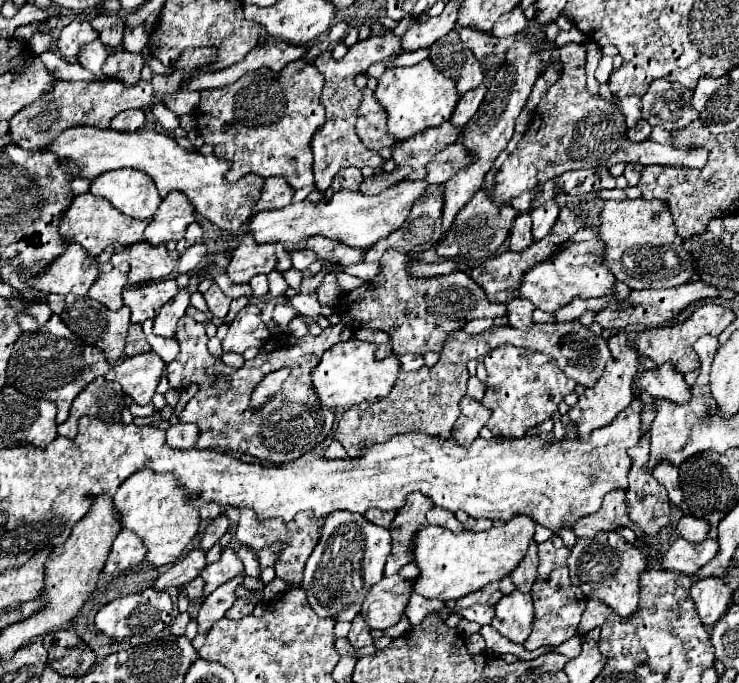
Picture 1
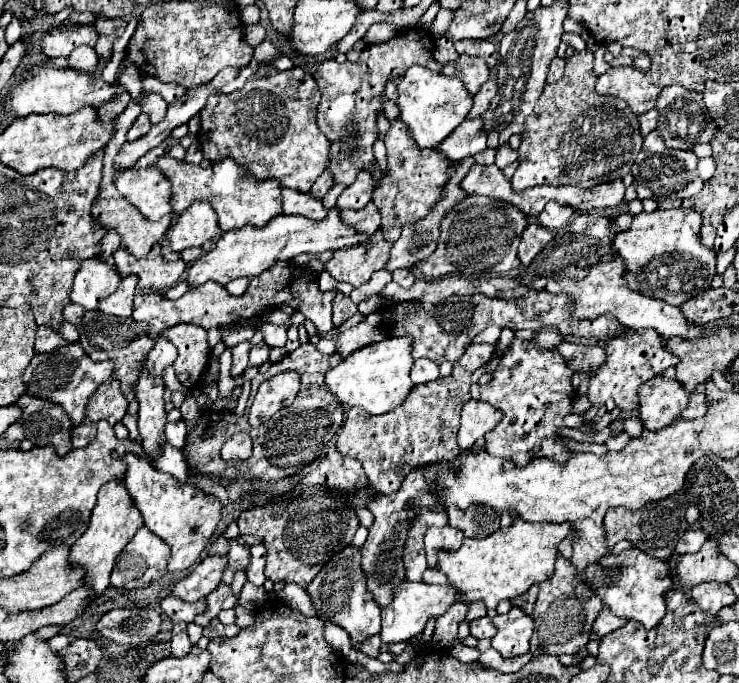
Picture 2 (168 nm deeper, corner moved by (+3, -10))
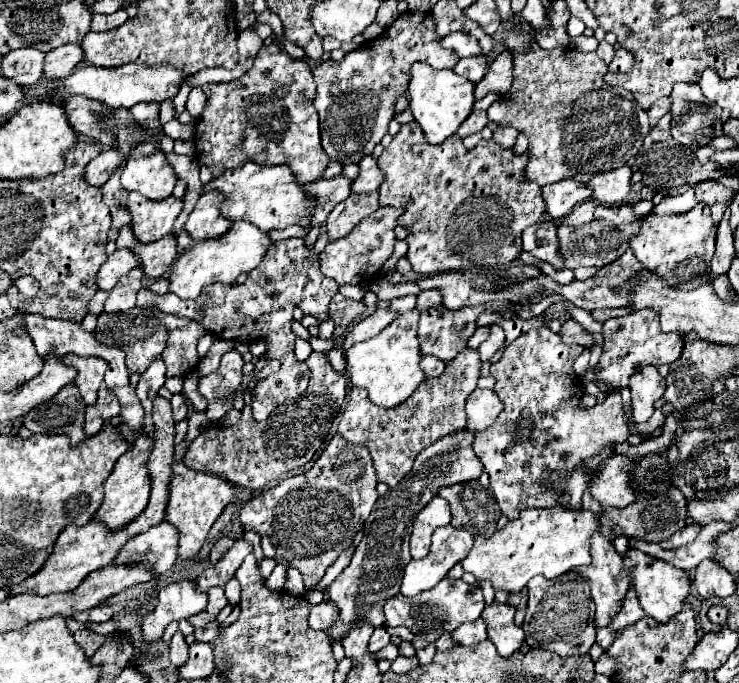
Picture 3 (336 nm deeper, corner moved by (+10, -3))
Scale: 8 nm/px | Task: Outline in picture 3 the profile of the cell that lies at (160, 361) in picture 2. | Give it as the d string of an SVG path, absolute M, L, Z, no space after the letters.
M158 358L142 374L142 378L140 378L138 386L136 386L136 394L138 394L138 398L140 398L142 406L144 406L144 412L146 412L146 416L144 416L144 432L146 434L152 434L152 428L154 428L154 424L152 424L152 408L154 408L154 398L158 396L158 390L166 382L164 372L166 372L164 370L164 360Z

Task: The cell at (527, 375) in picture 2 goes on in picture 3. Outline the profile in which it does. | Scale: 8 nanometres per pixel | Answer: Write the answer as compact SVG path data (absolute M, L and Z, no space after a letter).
M540 326L516 338L504 350L502 358L490 368L490 374L496 378L494 392L506 408L490 428L476 434L474 452L488 472L498 506L508 520L516 520L516 516L526 508L552 508L558 504L556 492L544 492L544 488L540 488L540 480L544 480L544 476L550 476L552 472L570 472L608 442L626 442L630 436L620 394L610 394L604 404L596 406L596 410L584 410L578 406L584 396L584 386L576 378L572 364L582 350L584 348L578 344L564 344L560 334L552 332L548 326Z

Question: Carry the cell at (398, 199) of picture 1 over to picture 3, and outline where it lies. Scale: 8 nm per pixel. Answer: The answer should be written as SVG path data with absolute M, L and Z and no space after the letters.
M238 220L232 224L232 228L218 240L202 240L196 242L192 248L182 252L170 272L170 292L174 292L180 298L196 298L200 296L202 288L214 282L224 282L224 284L234 284L240 274L252 272L260 260L264 258L268 246L272 240L254 228L252 224Z

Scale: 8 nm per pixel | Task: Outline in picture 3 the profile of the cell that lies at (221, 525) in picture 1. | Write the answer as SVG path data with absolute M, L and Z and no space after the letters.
M220 538L216 544L214 544L214 548L212 548L212 552L210 552L210 562L216 562L216 560L220 560L220 556L224 556L224 552L230 548L234 544L234 540L232 538Z

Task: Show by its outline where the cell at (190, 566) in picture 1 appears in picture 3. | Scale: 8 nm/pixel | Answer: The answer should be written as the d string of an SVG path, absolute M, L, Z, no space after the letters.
M236 540L236 544L220 558L220 562L210 564L204 574L196 580L198 592L208 592L212 586L226 586L230 578L234 578L236 568L240 568L242 560L252 552L252 546L244 540Z

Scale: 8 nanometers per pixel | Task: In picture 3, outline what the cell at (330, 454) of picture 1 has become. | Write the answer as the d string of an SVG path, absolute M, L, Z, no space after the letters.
M336 434L308 472L286 478L246 502L240 510L240 522L244 530L270 536L272 544L276 544L276 558L290 560L302 572L306 590L312 590L364 526L378 500L376 484L368 448Z

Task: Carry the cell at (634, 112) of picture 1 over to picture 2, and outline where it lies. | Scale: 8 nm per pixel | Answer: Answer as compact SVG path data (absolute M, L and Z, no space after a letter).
M651 109L651 111L643 113L643 115L639 115L639 127L641 127L641 135L643 135L643 137L645 137L649 131L655 129L655 125L657 125L657 115L659 115L657 109Z

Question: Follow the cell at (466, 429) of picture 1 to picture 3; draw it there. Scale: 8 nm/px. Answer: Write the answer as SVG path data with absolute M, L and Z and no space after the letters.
M476 388L468 400L466 400L466 414L468 414L468 430L470 432L482 432L486 430L498 414L504 410L504 404L492 390Z

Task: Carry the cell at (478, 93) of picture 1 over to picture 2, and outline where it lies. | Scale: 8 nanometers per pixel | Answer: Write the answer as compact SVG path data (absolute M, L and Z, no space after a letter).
M489 79L485 85L481 85L481 89L473 95L473 107L471 107L469 115L467 115L467 119L481 117L485 113L485 109L489 107L495 93L497 93L497 81L495 79Z

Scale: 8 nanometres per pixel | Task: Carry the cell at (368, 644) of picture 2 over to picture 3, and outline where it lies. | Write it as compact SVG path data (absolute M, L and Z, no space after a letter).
M380 626L380 628L376 628L374 630L374 634L372 634L372 638L370 638L370 652L372 654L376 654L376 652L380 652L386 644L390 642L390 634L386 632L386 628L384 626Z

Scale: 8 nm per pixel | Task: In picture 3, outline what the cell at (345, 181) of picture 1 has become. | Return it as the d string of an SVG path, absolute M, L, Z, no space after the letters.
M364 156L364 160L358 166L360 166L360 174L352 184L352 192L362 194L362 192L374 192L376 188L380 188L380 184L384 182L384 174L380 172L376 158Z

